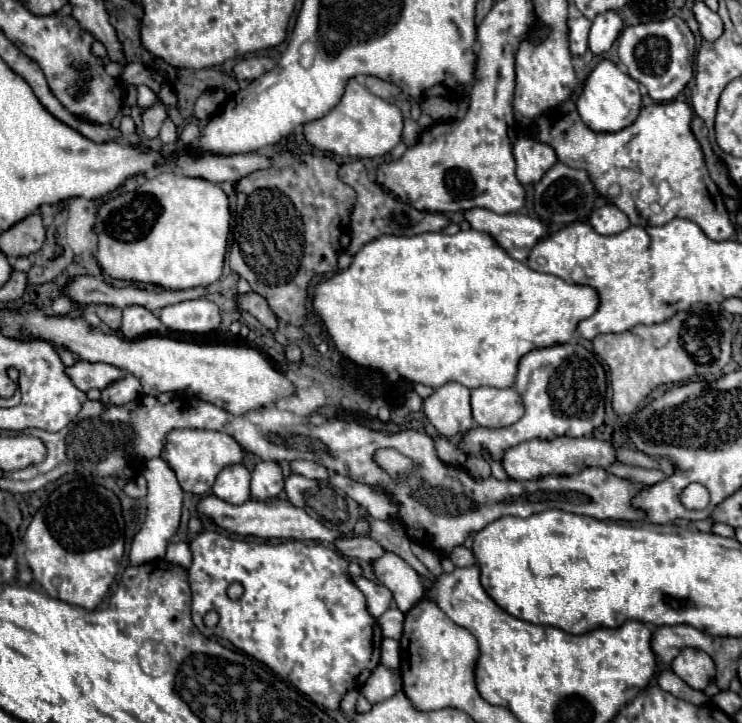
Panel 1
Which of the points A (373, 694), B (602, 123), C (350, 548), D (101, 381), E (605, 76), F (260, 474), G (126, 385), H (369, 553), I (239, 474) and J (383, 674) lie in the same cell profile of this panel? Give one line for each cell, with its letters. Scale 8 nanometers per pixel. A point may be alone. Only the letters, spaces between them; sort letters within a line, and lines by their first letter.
A J
B E
C H
D
F
G
I

